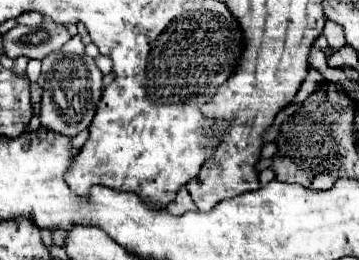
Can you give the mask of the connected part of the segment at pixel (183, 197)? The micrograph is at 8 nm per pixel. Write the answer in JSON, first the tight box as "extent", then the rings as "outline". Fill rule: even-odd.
{"extent":[166,186,198,214],"outline":[[[182,186],[180,190],[178,190],[178,194],[176,194],[176,198],[166,206],[168,210],[170,210],[170,214],[180,214],[180,212],[188,212],[188,210],[198,210],[196,208],[196,204],[192,202],[192,198],[190,198],[190,192],[186,190],[186,186]]]}

